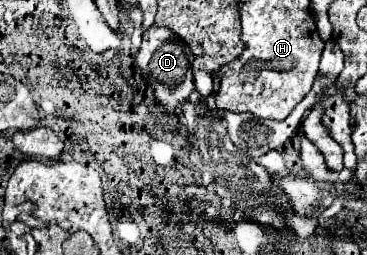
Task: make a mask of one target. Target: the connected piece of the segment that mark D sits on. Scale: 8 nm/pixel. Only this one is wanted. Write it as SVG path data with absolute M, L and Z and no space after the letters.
M152 25L150 29L146 29L142 33L142 47L136 55L136 65L140 67L146 81L154 87L158 101L166 109L180 107L180 103L186 101L186 97L194 91L194 79L192 79L192 67L190 67L190 61L192 61L190 49L180 39L174 39L174 37L176 35L170 29Z

